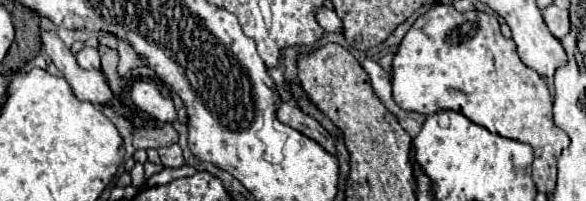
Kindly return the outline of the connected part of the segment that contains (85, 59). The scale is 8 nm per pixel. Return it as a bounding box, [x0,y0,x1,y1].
[77,47,101,69]

